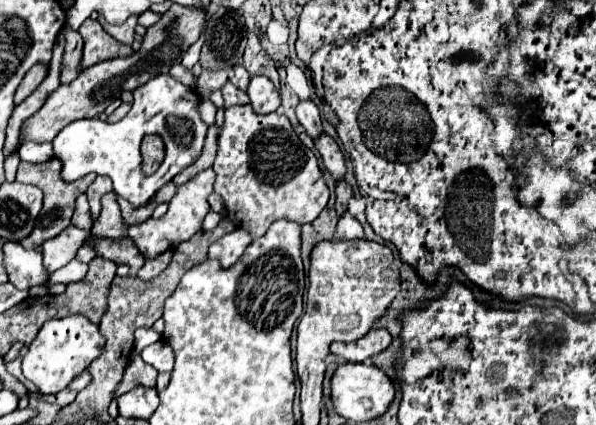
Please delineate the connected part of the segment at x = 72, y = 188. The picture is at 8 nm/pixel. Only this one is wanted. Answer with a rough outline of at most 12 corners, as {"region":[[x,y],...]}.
{"region":[[61,161],[21,163],[17,181],[39,187],[43,209],[29,237],[37,249],[71,225],[75,199],[97,175],[61,179]]}

